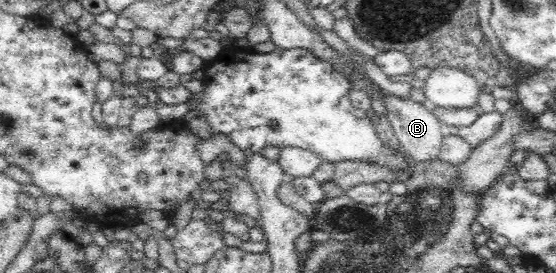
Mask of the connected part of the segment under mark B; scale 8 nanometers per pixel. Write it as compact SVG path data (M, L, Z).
M383 90L383 102L387 108L387 119L393 127L397 140L401 143L405 156L413 159L414 163L437 159L445 137L445 124L435 113L435 109L427 104L415 103L413 99L398 99L395 95Z

